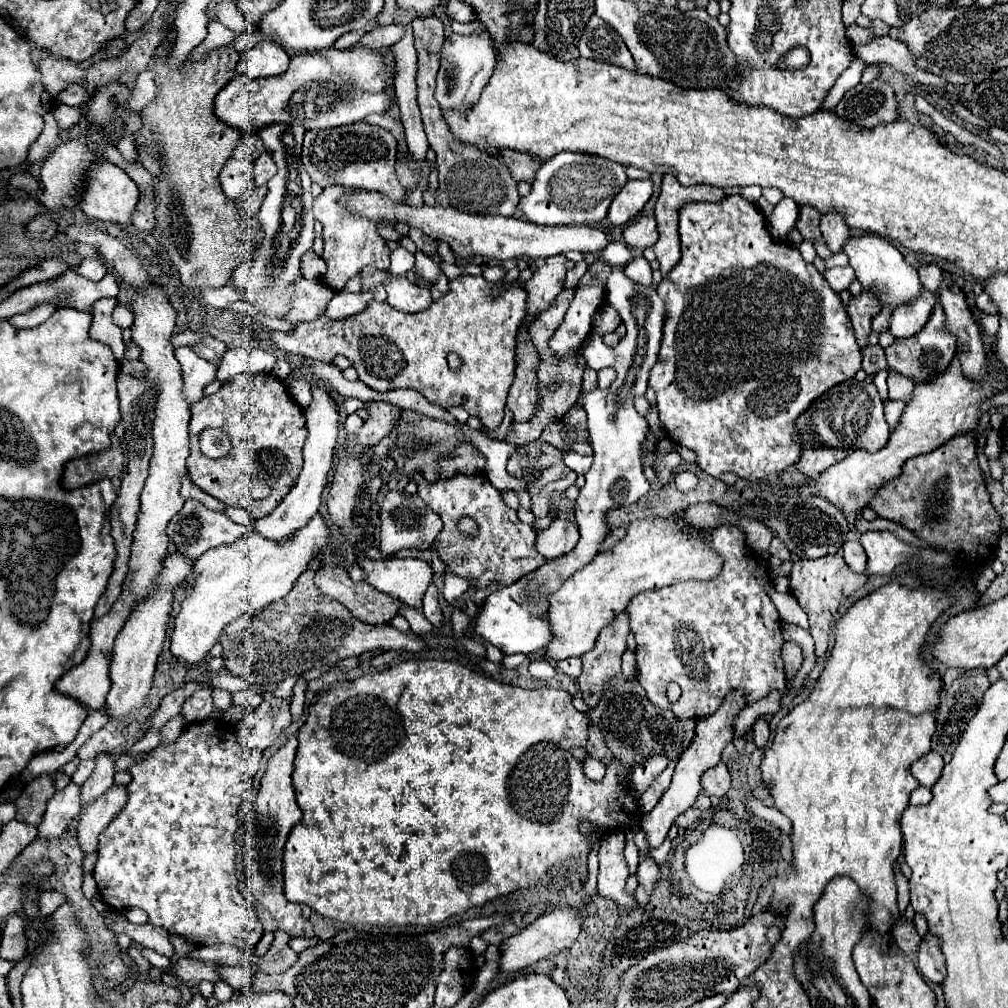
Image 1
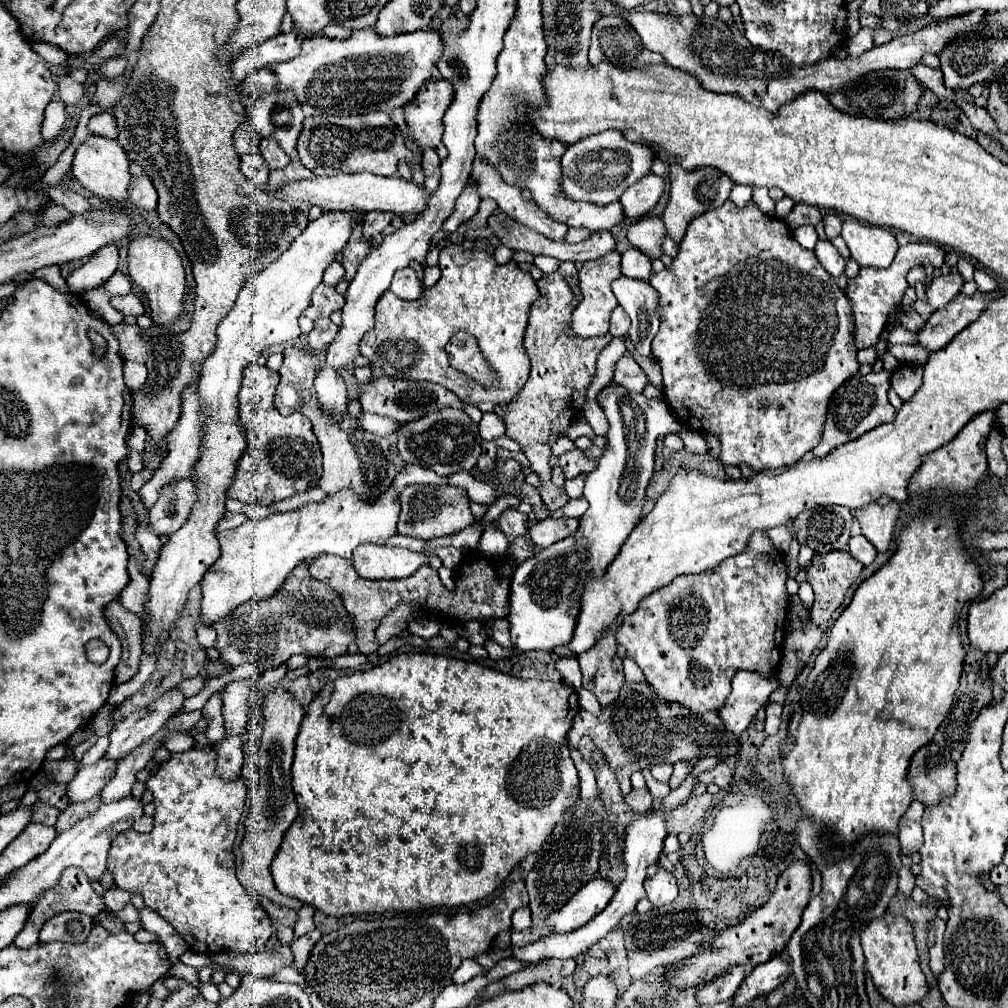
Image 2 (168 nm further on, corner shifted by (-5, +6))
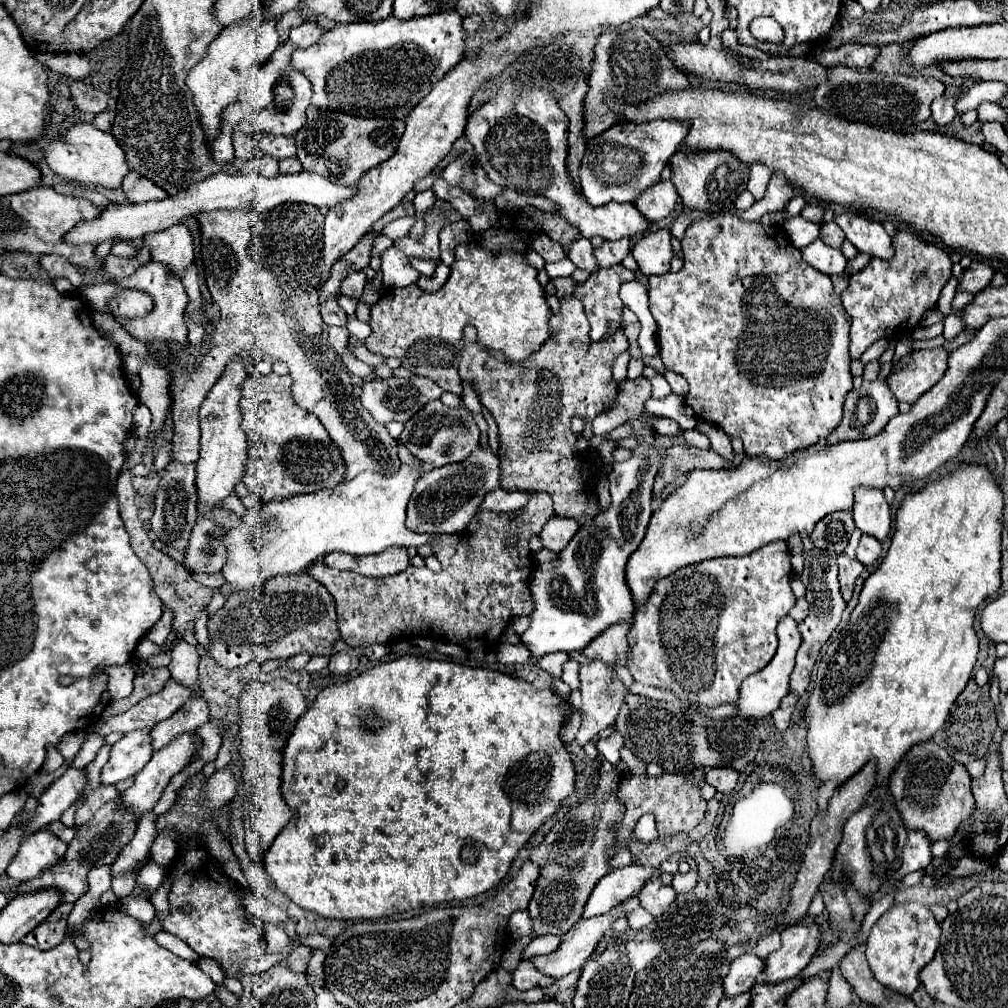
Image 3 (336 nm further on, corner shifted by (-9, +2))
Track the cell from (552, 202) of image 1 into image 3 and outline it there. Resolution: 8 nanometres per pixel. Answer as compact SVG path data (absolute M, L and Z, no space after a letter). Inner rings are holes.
M657 119L647 123L617 123L597 137L587 141L587 151L591 151L591 165L587 155L581 165L581 189L585 199L597 207L609 201L627 203L635 201L645 189L661 179L663 167L669 157L683 145L689 133L687 121Z

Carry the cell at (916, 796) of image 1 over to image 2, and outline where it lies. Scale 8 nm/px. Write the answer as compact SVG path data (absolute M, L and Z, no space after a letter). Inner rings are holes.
M913 801L899 823L899 843L901 843L901 853L905 855L919 851L919 847L923 845L923 831L921 831L923 809L925 807L921 801Z

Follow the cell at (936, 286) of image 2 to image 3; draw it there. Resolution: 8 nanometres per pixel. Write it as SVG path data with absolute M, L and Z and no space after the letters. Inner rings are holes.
M973 261L971 267L965 269L963 279L959 281L959 289L961 291L969 291L969 293L979 293L985 287L989 287L993 273L995 273L995 269L989 263Z

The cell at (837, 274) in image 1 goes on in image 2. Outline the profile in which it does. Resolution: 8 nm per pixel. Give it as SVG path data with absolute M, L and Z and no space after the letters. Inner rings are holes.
M819 241L815 247L815 255L825 267L825 271L829 271L833 277L839 277L845 273L847 261L837 253L837 249L829 241Z

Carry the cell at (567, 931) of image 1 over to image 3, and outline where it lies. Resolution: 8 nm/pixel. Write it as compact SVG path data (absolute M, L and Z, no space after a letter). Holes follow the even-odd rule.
M637 863L619 867L611 873L607 873L595 885L595 889L585 905L583 917L595 917L595 915L607 913L609 909L613 909L613 907L621 905L623 901L627 901L629 897L637 895L643 889L643 885L657 875L661 875L659 869L653 869L647 865L637 865Z

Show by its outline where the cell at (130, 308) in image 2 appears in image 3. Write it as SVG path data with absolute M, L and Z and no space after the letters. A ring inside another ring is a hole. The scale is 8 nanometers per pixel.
M121 289L111 297L107 305L111 313L119 317L145 317L147 313L151 313L153 299L143 291Z

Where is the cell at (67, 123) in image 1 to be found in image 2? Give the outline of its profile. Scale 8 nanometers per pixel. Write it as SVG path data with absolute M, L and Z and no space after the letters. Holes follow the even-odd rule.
M131 163L131 189L129 189L129 199L133 205L145 209L145 211L153 211L157 207L157 191L151 183L151 179L143 173L141 165Z

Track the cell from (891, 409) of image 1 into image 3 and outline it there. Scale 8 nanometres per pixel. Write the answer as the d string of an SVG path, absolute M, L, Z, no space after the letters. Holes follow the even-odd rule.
M943 347L911 351L893 363L891 373L887 375L887 385L897 397L897 401L913 403L925 391L929 391L947 369L949 353Z

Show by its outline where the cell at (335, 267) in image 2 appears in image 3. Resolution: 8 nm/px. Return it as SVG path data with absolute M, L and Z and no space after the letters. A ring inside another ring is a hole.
M353 271L349 273L345 279L343 279L343 285L341 285L341 295L349 295L349 297L361 297L363 293L363 287L367 283L367 277L363 271Z

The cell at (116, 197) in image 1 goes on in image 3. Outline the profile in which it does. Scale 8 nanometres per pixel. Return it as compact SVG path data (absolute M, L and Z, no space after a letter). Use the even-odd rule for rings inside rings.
M91 123L71 125L63 139L51 141L45 147L45 161L57 175L69 181L77 181L81 185L103 185L107 189L121 187L121 181L129 171L125 163L125 153L117 145L115 137L111 133L95 129Z

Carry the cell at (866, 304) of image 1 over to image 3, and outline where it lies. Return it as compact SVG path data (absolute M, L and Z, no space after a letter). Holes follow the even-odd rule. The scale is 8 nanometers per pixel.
M897 231L893 237L895 255L889 261L871 259L865 269L849 275L849 285L841 293L845 311L851 317L851 359L859 359L877 339L897 341L911 335L923 313L933 309L941 289L951 277L951 259L945 249L931 245L911 231Z

